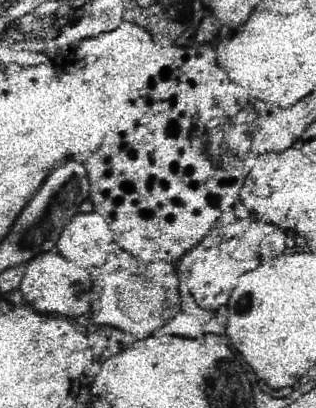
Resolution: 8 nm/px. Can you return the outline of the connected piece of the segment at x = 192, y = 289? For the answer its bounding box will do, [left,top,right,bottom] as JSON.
[179,213,286,311]

